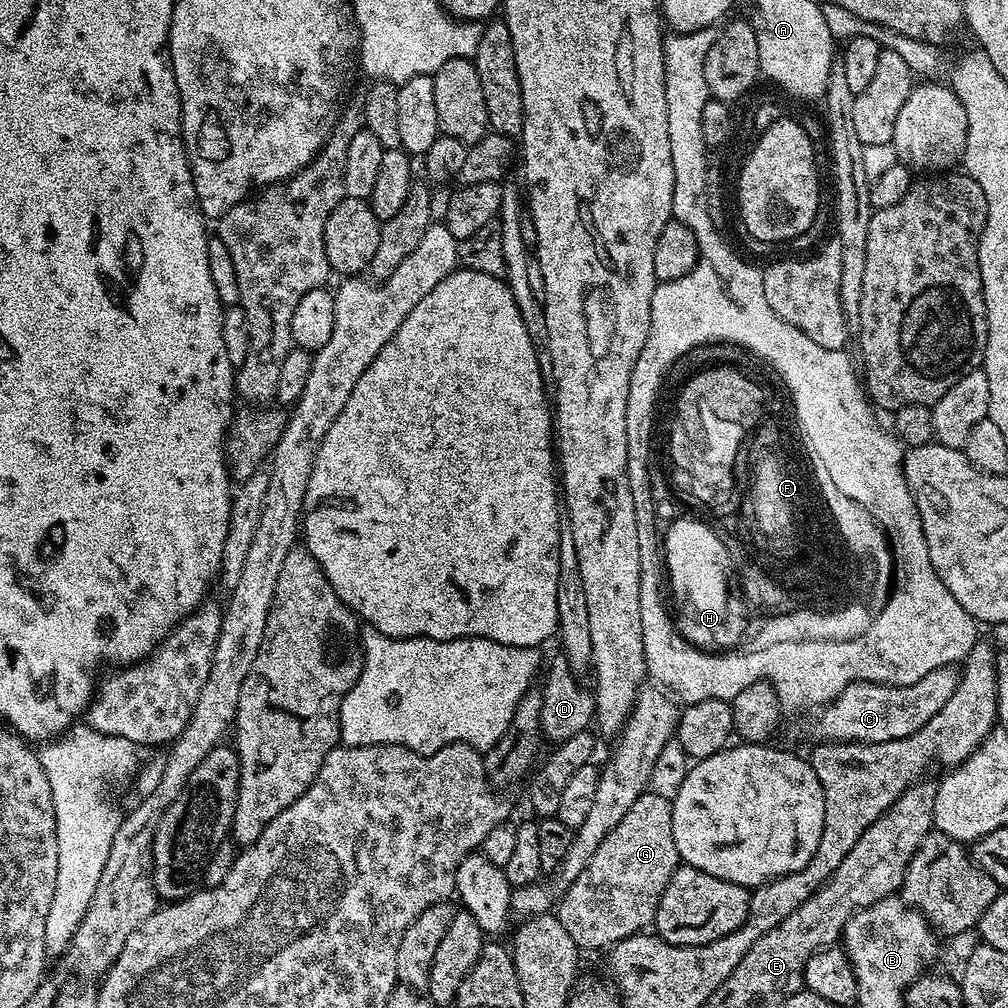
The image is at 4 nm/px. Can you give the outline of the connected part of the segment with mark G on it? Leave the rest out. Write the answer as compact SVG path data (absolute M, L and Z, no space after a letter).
M647 790L602 839L582 874L564 889L558 900L562 926L581 950L608 950L619 940L651 929L658 902L681 864L678 846L674 846L672 802Z

